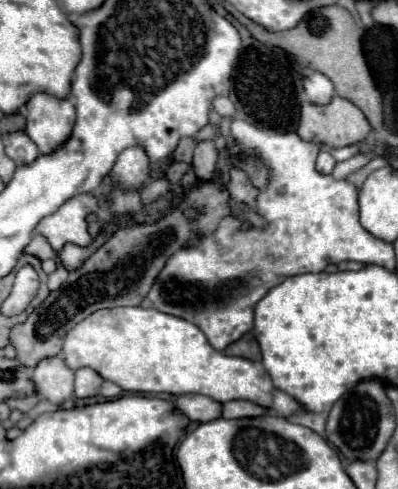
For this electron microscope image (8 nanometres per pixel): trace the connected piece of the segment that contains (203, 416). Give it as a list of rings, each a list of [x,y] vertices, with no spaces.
[[[199,394],[175,396],[171,402],[191,422],[211,422],[217,416],[221,416],[221,404],[219,402],[213,402],[211,398],[199,396]]]

